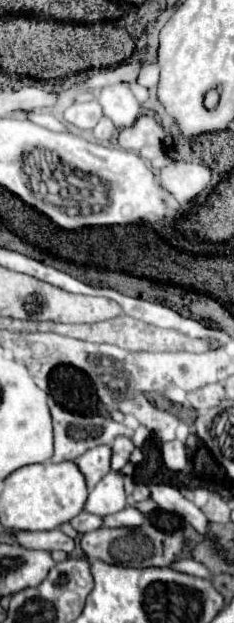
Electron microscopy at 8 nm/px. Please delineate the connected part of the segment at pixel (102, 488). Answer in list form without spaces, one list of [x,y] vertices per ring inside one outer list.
[[[127,464],[121,474],[109,472],[91,492],[85,502],[85,510],[95,516],[109,516],[125,508],[123,478],[133,472],[133,464]]]

